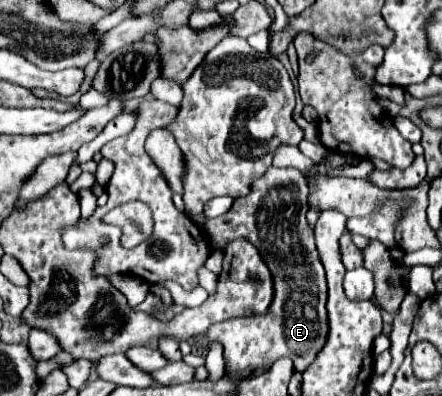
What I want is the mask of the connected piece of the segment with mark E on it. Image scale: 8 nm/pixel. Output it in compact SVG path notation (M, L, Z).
M270 166L266 174L254 182L248 196L234 200L230 212L204 222L204 232L218 250L224 250L230 240L246 238L258 248L274 276L274 304L270 304L266 316L222 320L206 332L208 342L222 342L225 375L232 380L258 376L282 356L296 356L298 372L304 372L326 342L326 274L314 244L314 228L306 220L308 208L308 184L304 174L296 168Z

